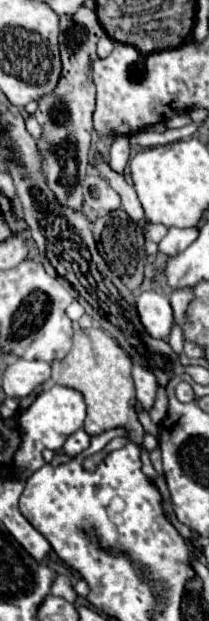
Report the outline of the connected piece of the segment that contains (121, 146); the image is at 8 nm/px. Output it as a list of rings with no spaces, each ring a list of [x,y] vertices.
[[[117,135],[111,141],[111,155],[109,155],[109,165],[115,173],[123,175],[125,165],[129,161],[129,139],[125,135]]]

